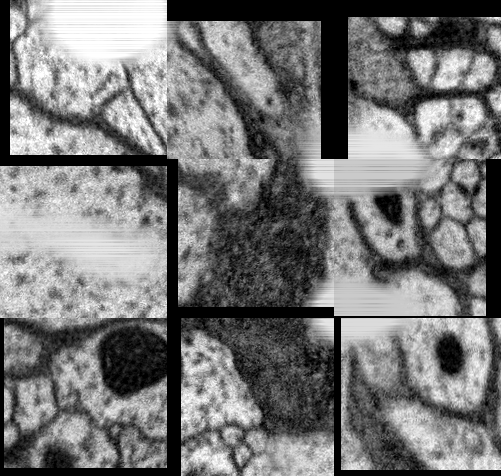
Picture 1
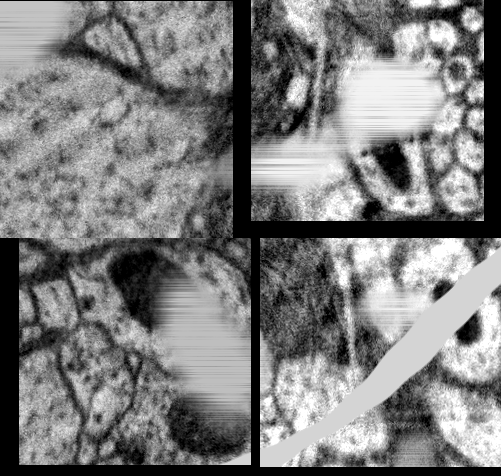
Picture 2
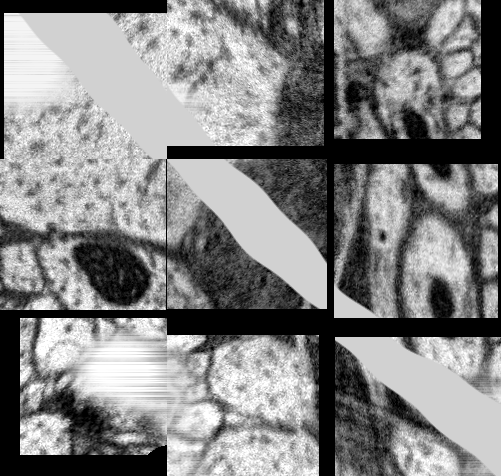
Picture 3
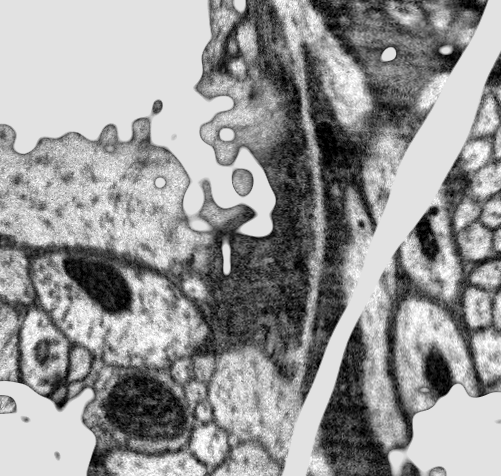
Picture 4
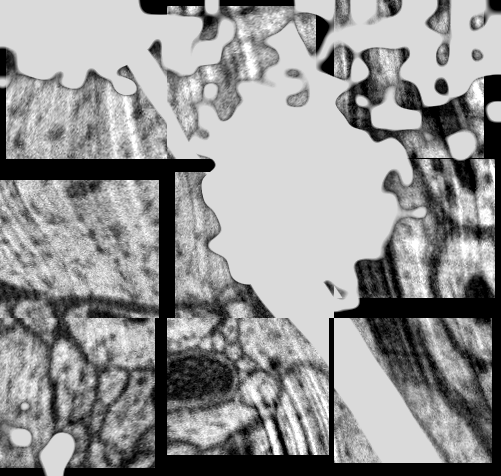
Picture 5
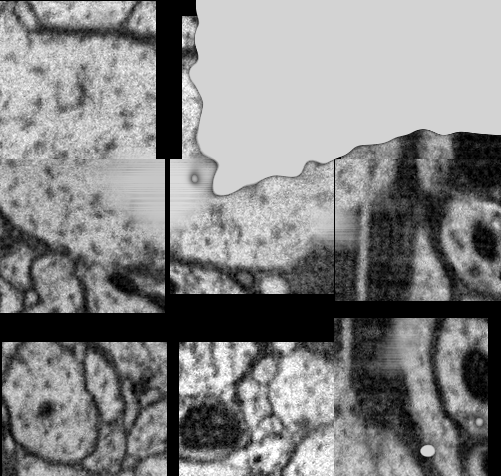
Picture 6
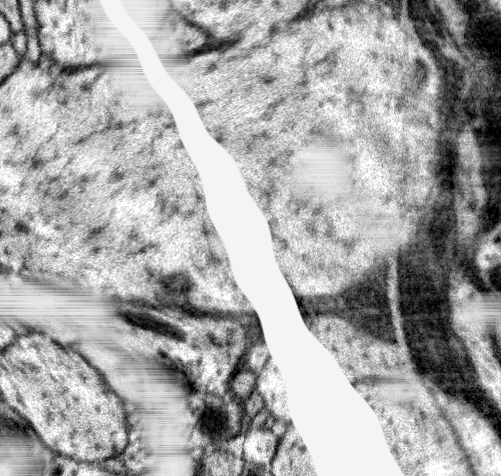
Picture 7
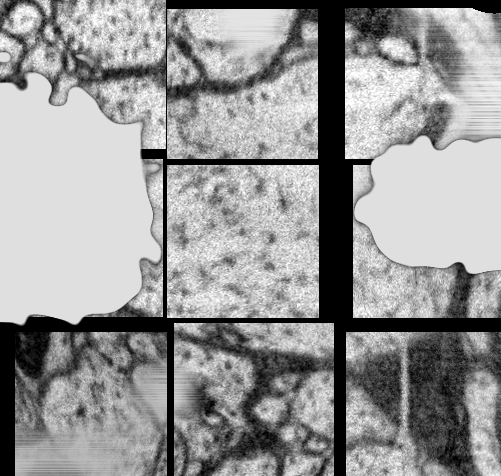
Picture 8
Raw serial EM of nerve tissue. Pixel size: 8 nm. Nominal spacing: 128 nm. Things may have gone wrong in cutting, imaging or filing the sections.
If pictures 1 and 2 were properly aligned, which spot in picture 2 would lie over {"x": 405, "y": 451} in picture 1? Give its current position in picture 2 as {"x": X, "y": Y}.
{"x": 419, "y": 414}

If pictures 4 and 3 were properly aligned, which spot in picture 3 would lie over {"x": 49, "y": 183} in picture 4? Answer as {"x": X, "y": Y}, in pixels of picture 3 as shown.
{"x": 61, "y": 169}

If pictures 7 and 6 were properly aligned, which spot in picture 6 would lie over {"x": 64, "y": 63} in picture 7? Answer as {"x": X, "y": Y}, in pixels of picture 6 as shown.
{"x": 51, "y": 28}

